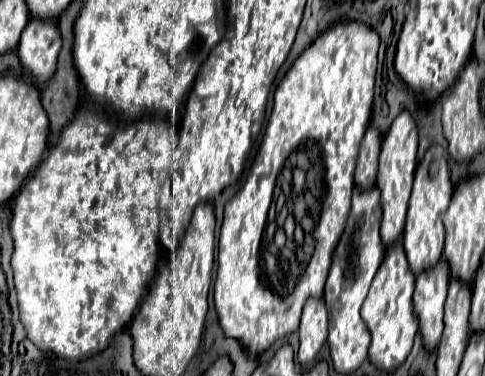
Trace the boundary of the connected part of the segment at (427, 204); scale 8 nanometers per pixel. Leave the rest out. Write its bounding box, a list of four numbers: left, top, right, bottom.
[404,145,454,275]

